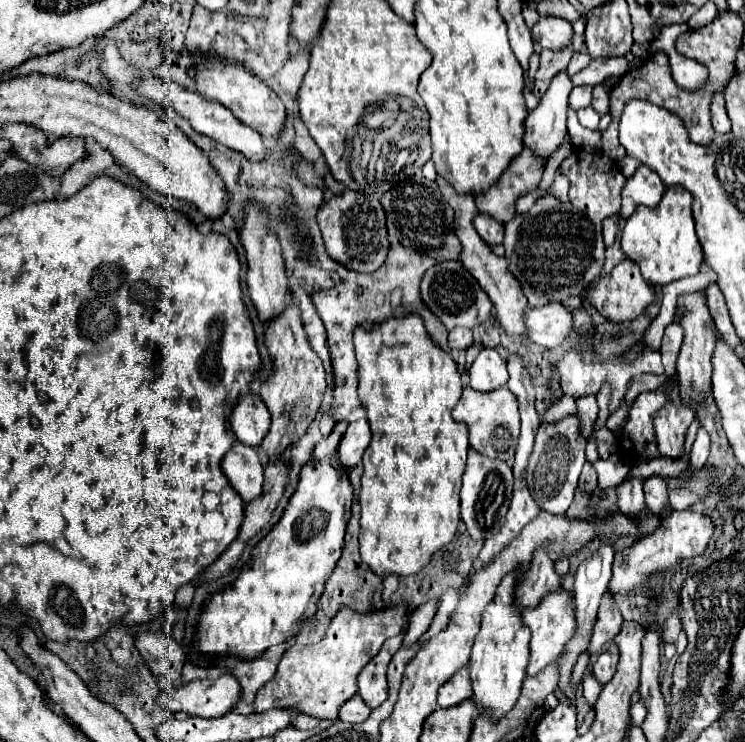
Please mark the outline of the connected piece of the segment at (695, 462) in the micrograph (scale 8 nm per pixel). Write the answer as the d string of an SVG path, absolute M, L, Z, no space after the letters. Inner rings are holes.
M699 427L693 447L691 447L691 455L689 455L689 467L691 467L691 471L699 471L707 463L710 448L711 441L709 433L703 427Z

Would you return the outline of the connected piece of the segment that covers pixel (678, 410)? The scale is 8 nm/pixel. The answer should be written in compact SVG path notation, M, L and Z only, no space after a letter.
M675 385L675 393L669 399L669 405L655 415L655 433L657 433L657 445L661 449L661 455L665 457L679 457L683 451L683 441L687 427L695 419L695 413L691 407L681 405L679 389Z

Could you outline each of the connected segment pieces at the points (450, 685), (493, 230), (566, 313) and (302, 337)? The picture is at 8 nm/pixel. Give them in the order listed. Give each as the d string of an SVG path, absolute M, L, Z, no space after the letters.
M459 669L445 685L439 689L439 707L453 707L469 699L469 669Z
M479 213L473 219L473 225L487 245L495 245L503 241L503 223L493 221L493 217L485 217L485 213Z
M549 303L525 311L529 339L543 347L561 347L569 341L573 329L573 311L563 303Z
M289 291L287 297L289 303L285 311L279 317L273 317L273 321L267 323L267 331L265 331L267 349L275 361L273 375L261 387L261 399L265 401L271 413L271 429L261 443L269 453L269 457L273 453L285 451L291 443L295 443L305 433L305 429L317 415L323 401L323 393L327 389L327 375L323 369L323 361L309 343L293 293Z

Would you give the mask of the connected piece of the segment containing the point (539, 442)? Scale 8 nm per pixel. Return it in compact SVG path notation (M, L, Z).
M577 413L565 415L563 419L557 419L553 423L541 423L535 437L533 455L527 467L527 485L541 509L555 515L563 515L569 509L577 487L577 479L587 461L585 445L587 439L581 435L581 417Z

